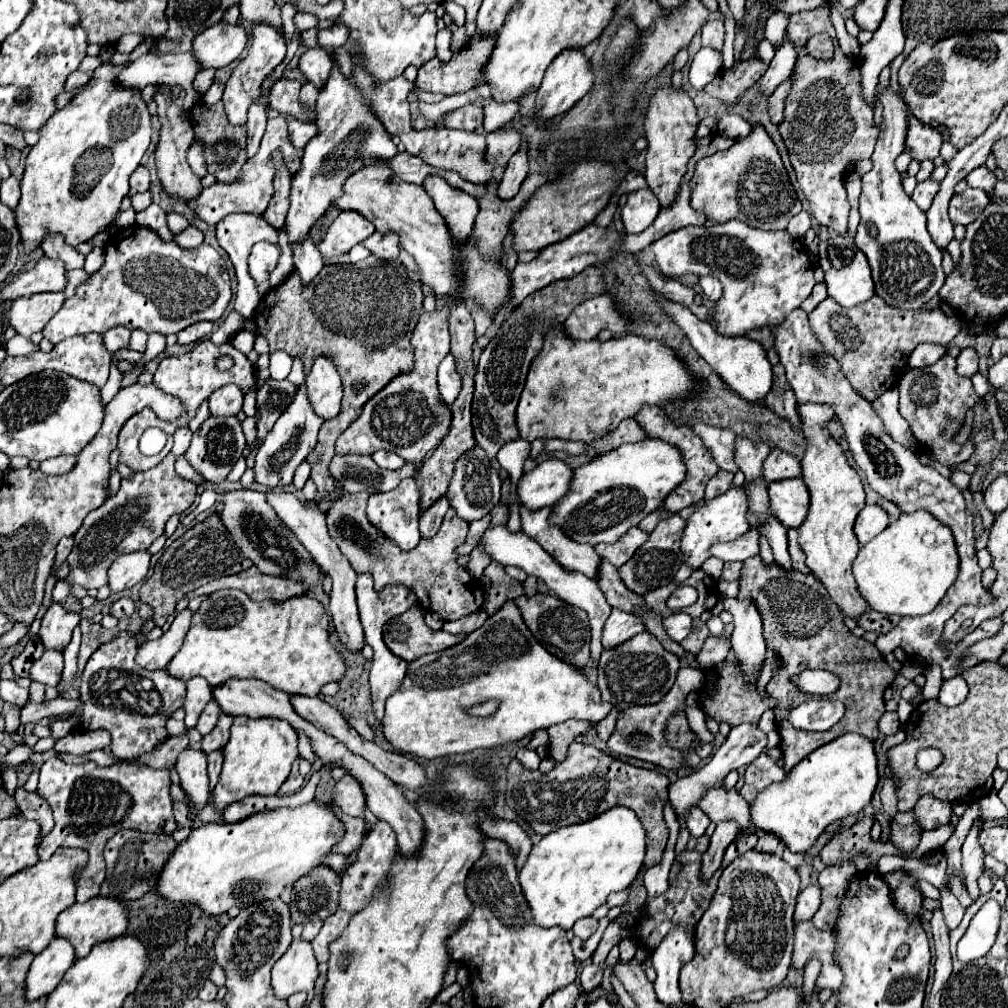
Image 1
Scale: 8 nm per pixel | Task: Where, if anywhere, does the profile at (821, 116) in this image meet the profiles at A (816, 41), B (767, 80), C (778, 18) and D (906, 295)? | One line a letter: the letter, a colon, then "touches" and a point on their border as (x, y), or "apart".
A: touches (832, 46)
B: touches (796, 54)
C: touches (786, 25)
D: touches (875, 142)

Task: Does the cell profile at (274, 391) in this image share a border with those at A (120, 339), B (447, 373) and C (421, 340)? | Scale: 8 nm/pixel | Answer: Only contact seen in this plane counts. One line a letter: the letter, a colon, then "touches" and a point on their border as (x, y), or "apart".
A: apart
B: apart
C: apart

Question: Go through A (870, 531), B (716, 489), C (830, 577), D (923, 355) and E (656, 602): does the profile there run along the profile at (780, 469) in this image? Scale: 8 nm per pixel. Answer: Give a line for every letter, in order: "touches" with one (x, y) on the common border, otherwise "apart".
A: apart
B: apart
C: touches (800, 467)
D: apart
E: apart

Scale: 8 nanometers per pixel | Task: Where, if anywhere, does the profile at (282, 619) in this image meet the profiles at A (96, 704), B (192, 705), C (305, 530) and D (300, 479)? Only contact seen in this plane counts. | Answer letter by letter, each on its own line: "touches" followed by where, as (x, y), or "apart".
A: touches (174, 677)
B: touches (201, 677)
C: touches (329, 614)
D: apart

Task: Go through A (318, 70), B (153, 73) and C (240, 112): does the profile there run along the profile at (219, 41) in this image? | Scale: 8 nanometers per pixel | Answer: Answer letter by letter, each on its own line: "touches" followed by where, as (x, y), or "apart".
A: apart
B: touches (196, 61)
C: touches (249, 41)

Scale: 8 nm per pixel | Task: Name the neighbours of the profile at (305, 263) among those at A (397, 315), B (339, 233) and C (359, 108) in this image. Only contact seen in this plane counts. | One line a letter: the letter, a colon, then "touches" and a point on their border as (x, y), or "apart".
A: touches (313, 278)
B: touches (320, 252)
C: touches (300, 241)

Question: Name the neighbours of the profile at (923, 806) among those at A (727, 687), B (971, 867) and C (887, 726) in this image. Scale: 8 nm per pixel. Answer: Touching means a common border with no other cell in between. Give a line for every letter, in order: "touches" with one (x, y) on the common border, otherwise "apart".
A: apart
B: apart
C: apart

